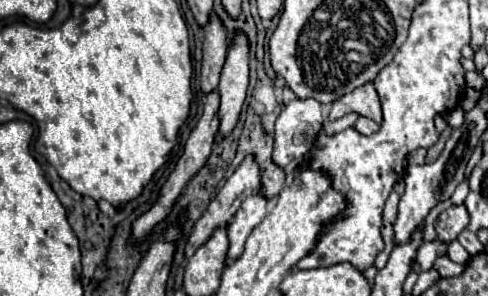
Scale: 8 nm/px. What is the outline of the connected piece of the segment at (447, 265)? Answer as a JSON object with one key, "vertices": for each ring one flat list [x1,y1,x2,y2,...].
{"vertices":[[440,256,440,258,436,258,432,268,434,268,434,270,438,270,438,274,440,274,442,278,458,276,458,274,464,270,464,266,462,266,462,264,456,264,456,262,452,262,448,256]]}

